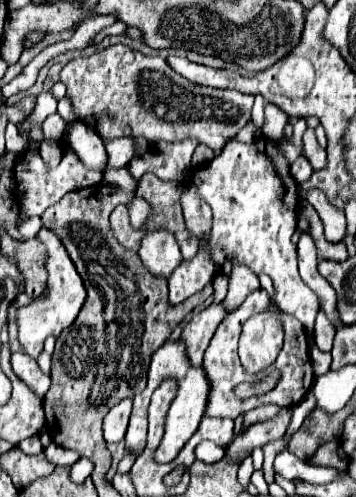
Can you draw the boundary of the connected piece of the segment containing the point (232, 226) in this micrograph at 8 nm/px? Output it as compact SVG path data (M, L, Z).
M266 137L260 139L262 141L250 145L232 139L218 157L194 169L192 185L212 207L214 223L210 233L200 239L198 255L190 261L182 261L178 269L174 269L168 279L168 299L172 305L178 305L208 285L216 273L230 275L234 263L244 263L256 275L266 273L272 277L276 287L273 301L278 303L280 311L306 323L306 331L312 333L320 305L296 271L296 245L290 241L296 229L296 181L290 175L288 161L282 157L278 145Z

